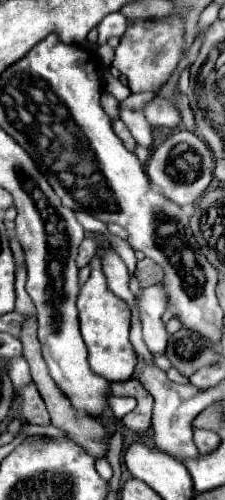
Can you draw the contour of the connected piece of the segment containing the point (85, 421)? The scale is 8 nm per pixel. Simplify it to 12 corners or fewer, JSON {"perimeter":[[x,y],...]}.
{"perimeter":[[37,320],[19,340],[51,424],[93,458],[107,456],[105,426],[75,410],[49,376]]}

